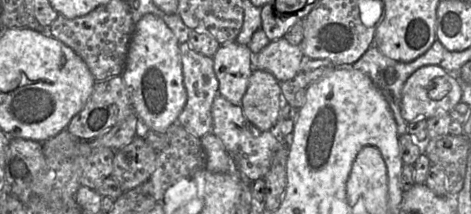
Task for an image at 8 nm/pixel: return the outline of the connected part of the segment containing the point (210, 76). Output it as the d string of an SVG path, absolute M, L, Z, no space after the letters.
M187 41L179 46L183 82L187 92L186 104L177 122L198 138L212 132L212 104L218 92L218 80L214 72L213 58L204 56L191 48Z

